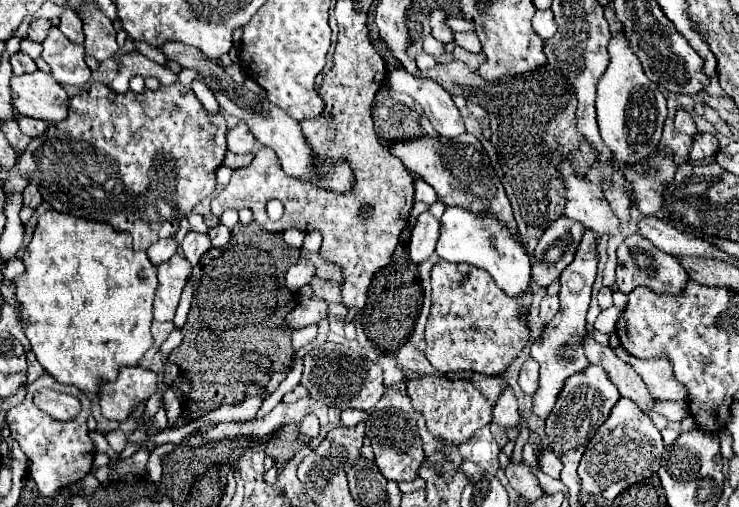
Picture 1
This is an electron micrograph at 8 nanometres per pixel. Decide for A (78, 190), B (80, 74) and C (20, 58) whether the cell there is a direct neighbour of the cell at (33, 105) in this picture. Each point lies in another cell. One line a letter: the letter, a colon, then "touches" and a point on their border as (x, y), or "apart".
A: touches (65, 117)
B: touches (55, 79)
C: touches (25, 73)

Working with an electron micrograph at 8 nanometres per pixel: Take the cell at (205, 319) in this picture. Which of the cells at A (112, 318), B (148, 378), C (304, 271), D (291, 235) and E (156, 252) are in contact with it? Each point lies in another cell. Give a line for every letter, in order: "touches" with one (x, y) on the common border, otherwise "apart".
A: apart
B: apart
C: touches (285, 277)
D: touches (287, 243)
E: apart

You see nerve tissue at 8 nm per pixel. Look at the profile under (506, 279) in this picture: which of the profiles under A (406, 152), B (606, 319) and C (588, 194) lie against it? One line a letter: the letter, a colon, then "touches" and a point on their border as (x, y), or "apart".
A: touches (485, 212)
B: apart
C: apart

